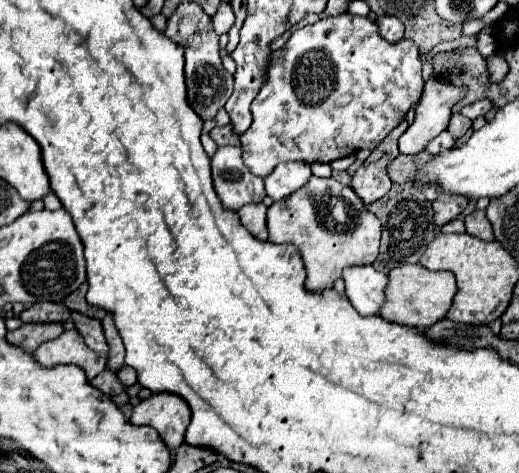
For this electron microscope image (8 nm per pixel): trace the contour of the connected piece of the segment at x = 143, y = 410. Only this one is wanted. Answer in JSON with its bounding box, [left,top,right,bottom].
[129,394,191,450]

